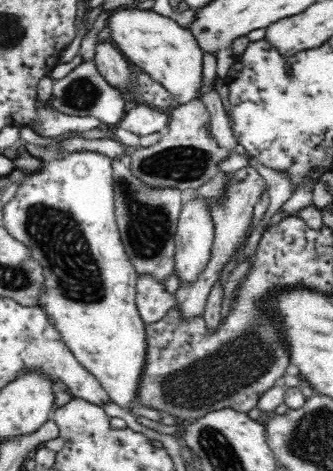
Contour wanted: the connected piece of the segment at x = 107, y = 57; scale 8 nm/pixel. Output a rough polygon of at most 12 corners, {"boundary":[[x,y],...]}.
{"boundary":[[111,42],[97,43],[95,66],[107,84],[131,95],[125,56]]}

